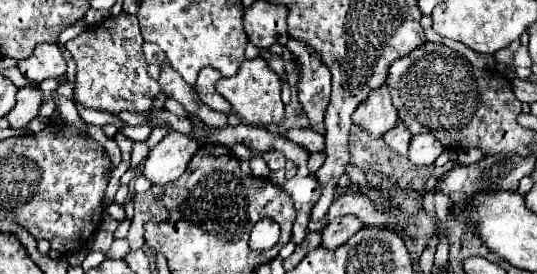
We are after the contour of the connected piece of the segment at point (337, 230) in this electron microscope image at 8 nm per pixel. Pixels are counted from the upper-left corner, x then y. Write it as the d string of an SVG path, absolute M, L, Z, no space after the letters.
M342 216L338 220L332 220L322 230L322 246L328 250L334 250L348 242L350 236L354 236L362 228L362 222L356 216Z

